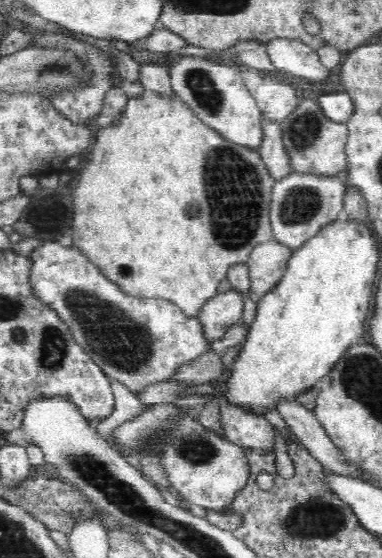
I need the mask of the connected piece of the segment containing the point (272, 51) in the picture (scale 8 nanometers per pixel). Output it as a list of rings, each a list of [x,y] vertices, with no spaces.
[[[277,39],[265,45],[271,64],[291,76],[307,78],[309,82],[329,80],[330,70],[321,62],[317,51],[291,40]]]

